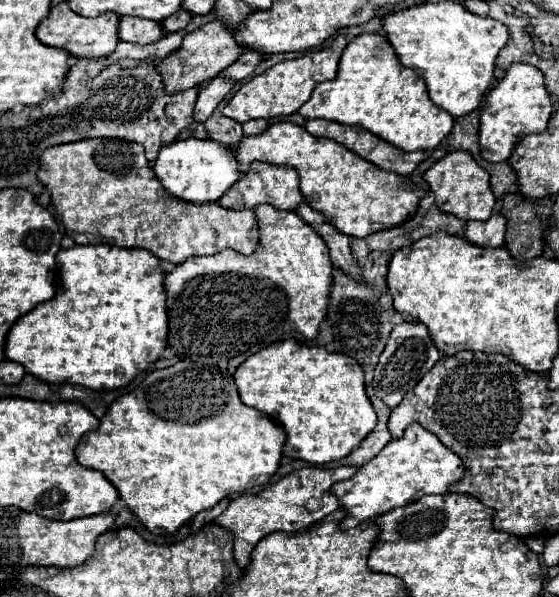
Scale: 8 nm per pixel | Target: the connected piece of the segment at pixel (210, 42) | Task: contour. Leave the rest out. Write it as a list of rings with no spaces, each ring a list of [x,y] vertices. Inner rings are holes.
[[[215,18],[213,22],[197,28],[195,32],[189,32],[183,38],[183,44],[177,52],[173,52],[167,60],[157,64],[159,74],[163,76],[165,90],[167,92],[179,92],[193,86],[199,86],[215,76],[219,76],[227,66],[231,66],[241,54],[245,52],[245,46],[235,40],[235,32],[229,30],[223,20]]]

